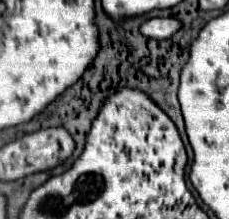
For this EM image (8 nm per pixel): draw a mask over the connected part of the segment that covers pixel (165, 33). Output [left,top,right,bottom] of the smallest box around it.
[141,17,181,39]

